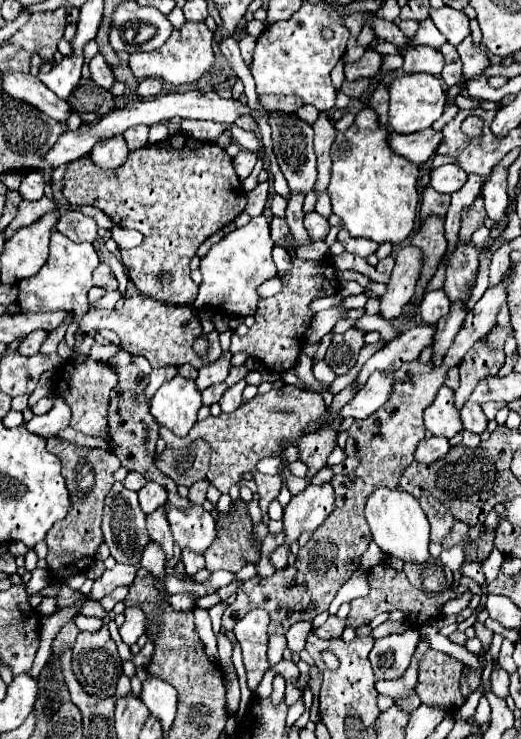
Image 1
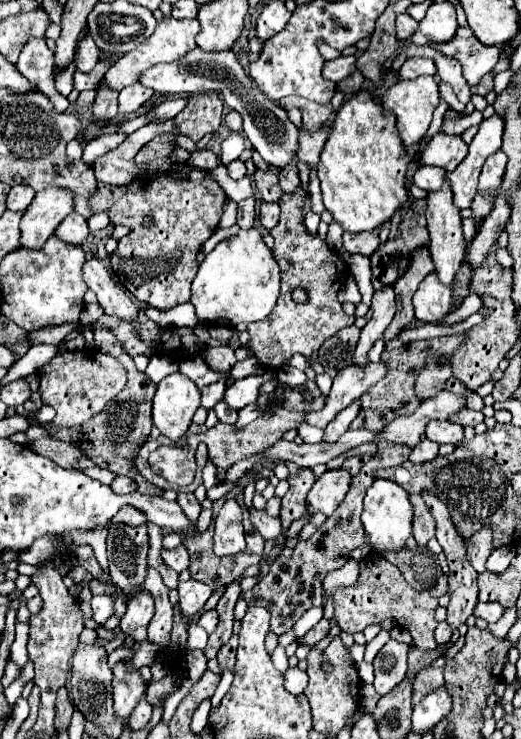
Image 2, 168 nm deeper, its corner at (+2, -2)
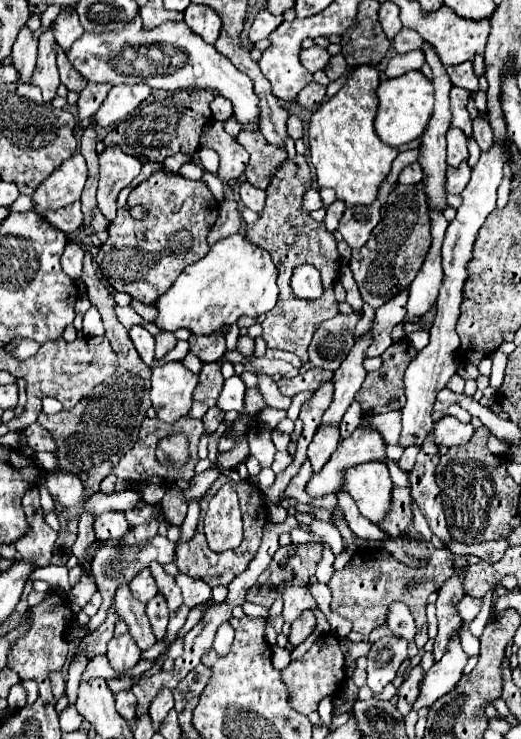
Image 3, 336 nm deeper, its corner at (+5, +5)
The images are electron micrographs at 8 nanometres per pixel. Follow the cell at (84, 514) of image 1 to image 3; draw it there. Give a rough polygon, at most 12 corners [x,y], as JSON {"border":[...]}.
{"border":[[42,425],[24,431],[34,453],[56,451],[54,437]]}

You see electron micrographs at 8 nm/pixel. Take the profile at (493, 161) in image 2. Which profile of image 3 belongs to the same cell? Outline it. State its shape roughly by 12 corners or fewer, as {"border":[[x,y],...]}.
{"border":[[476,117],[474,139],[482,151],[490,151],[490,123]]}

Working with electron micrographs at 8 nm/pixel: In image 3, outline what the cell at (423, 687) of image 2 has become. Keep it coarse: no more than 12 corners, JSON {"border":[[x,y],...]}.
{"border":[[420,665],[410,671],[402,683],[398,709],[410,713],[418,697],[418,683],[424,675]]}

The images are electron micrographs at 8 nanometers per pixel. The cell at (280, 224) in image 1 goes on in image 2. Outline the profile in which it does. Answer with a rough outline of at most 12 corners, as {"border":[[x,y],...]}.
{"border":[[263,202],[259,222],[273,230],[279,222],[279,204]]}

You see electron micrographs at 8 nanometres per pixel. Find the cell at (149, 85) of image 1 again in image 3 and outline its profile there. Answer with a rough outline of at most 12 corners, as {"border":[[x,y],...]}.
{"border":[[116,85],[94,113],[108,127],[134,113],[150,87]]}

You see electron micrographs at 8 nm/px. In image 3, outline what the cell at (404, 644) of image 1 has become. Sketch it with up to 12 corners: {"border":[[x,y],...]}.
{"border":[[378,639],[368,653],[374,693],[396,677],[408,657],[406,639]]}

